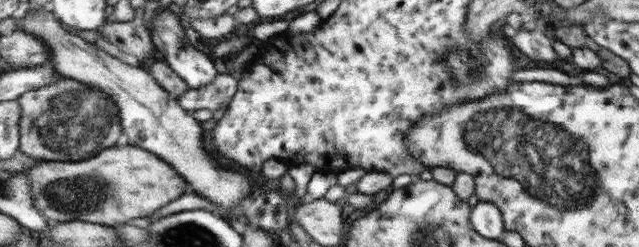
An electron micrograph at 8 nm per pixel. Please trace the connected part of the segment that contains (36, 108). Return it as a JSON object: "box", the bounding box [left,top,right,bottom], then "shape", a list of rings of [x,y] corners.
{"box":[19,78,125,162],"shape":[[[62,78],[49,86],[26,92],[19,101],[24,108],[21,151],[37,162],[92,160],[117,146],[125,133],[117,101],[104,90],[77,79]]]}

